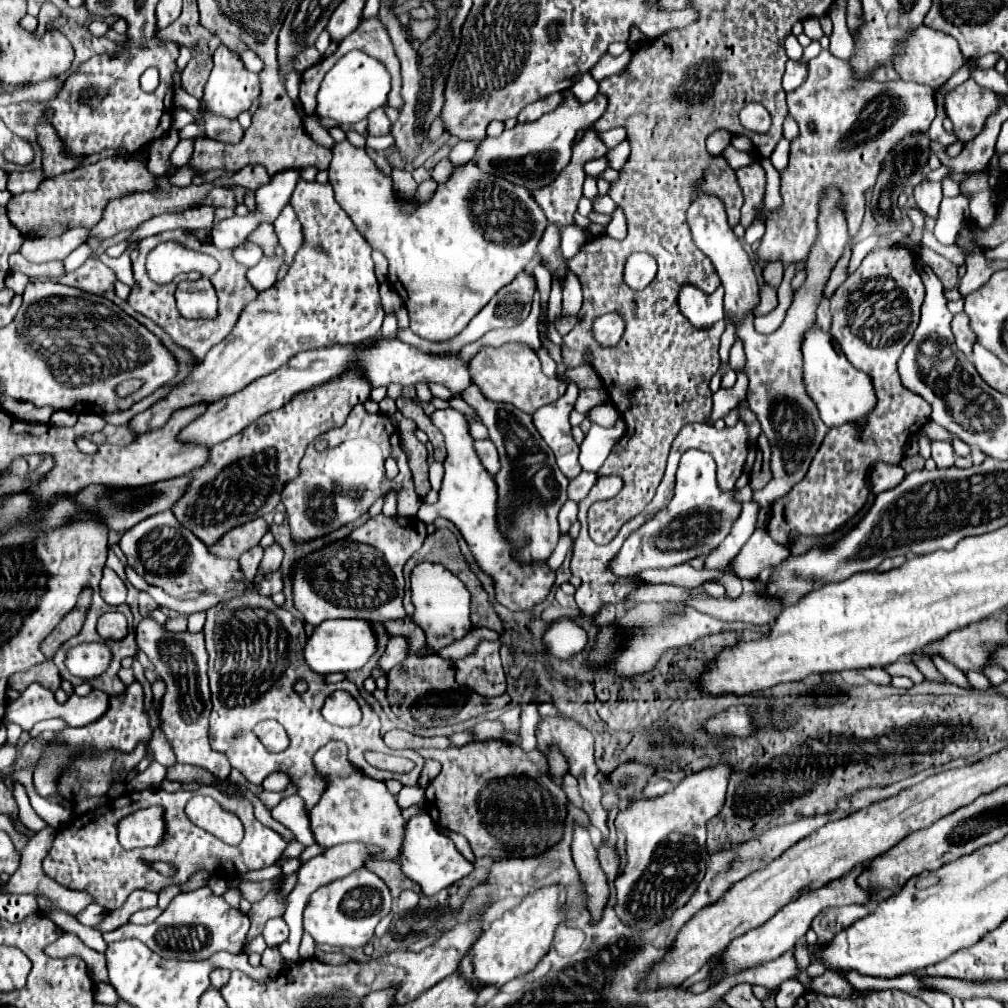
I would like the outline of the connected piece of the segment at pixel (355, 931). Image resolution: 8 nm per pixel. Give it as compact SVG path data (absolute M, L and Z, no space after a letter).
M357 869L343 879L317 889L303 911L303 927L319 945L363 947L371 941L377 923L391 911L393 897L389 887L369 869Z

